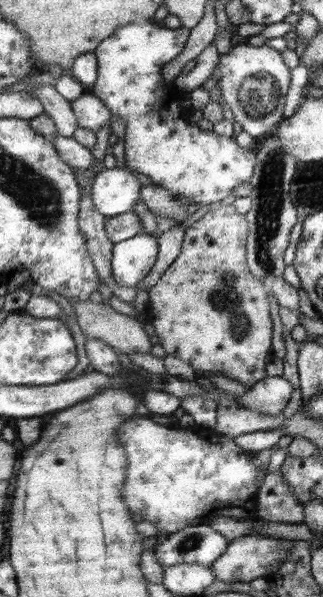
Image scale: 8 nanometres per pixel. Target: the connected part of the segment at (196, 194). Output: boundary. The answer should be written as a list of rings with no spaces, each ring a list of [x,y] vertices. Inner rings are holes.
[[[132,22],[126,24],[125,26],[118,27],[116,31],[109,38],[106,38],[97,49],[94,51],[95,56],[97,57],[97,80],[91,85],[90,92],[94,94],[96,97],[102,100],[102,103],[106,105],[106,107],[110,110],[111,113],[111,121],[108,123],[110,126],[112,121],[122,121],[124,125],[126,125],[126,133],[125,133],[125,141],[126,141],[126,149],[124,151],[124,155],[126,156],[125,161],[122,163],[123,166],[128,167],[132,172],[141,173],[151,179],[152,185],[158,185],[158,187],[164,187],[172,197],[179,199],[180,202],[188,202],[188,205],[198,205],[198,209],[211,205],[215,206],[220,203],[225,203],[232,199],[232,191],[234,188],[242,183],[251,182],[251,179],[254,177],[254,171],[257,167],[257,153],[255,149],[244,149],[239,147],[235,142],[234,137],[227,137],[216,134],[215,132],[206,132],[202,129],[198,129],[198,127],[194,127],[194,125],[188,125],[186,123],[186,119],[182,119],[184,115],[182,115],[182,107],[180,105],[164,105],[164,103],[168,103],[168,101],[172,101],[174,99],[174,91],[168,91],[166,87],[164,87],[164,78],[162,77],[162,66],[166,65],[166,63],[170,63],[173,59],[176,59],[184,46],[186,45],[188,39],[188,33],[191,32],[190,28],[180,26],[179,28],[168,29],[168,26],[163,25],[162,27],[158,27],[158,25],[152,25],[152,22],[148,23],[148,25],[136,25],[136,22]]]

